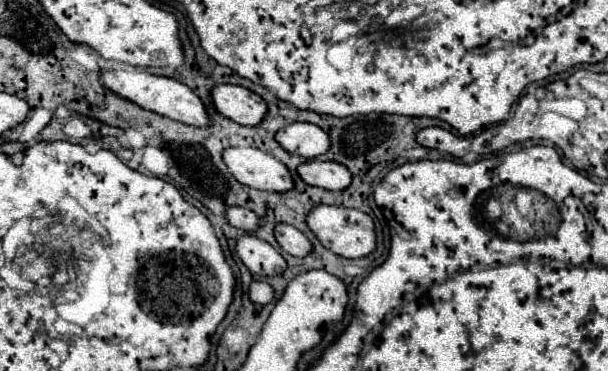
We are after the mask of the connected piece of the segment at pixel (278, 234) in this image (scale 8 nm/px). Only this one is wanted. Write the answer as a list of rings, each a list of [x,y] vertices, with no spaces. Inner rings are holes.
[[[279,223],[275,225],[275,239],[277,243],[281,245],[281,249],[293,257],[305,257],[309,251],[311,251],[311,243],[309,239],[299,231],[295,229],[293,225],[285,225],[285,223]]]

